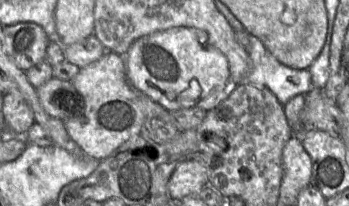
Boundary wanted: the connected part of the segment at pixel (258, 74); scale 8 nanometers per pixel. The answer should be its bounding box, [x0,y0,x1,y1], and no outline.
[246,34,313,105]

